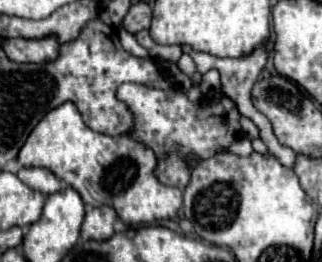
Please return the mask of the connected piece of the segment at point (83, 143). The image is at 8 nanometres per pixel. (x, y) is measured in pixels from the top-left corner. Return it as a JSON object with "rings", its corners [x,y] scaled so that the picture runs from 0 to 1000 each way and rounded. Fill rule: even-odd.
{"rings":[[[217,389],[155,420],[112,473],[56,588],[56,618],[75,641],[149,641],[199,702],[242,725],[267,786],[348,786],[391,863],[540,832],[565,786],[565,725],[484,687],[484,595],[466,565],[398,519],[329,519],[280,496]]]}

